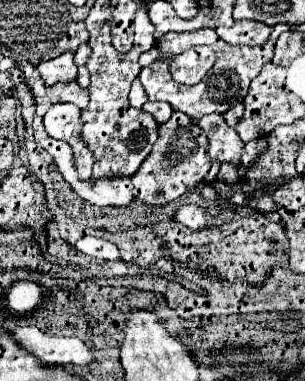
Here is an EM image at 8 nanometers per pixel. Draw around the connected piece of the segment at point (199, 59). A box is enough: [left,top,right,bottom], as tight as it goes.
[172,47,214,85]

